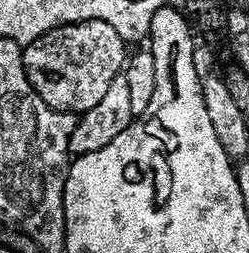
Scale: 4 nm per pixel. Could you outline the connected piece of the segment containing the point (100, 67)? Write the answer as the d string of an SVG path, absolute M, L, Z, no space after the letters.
M105 20L65 22L47 30L23 46L23 63L29 84L54 110L70 112L76 116L93 108L105 96L109 84L124 69L129 57L128 47L117 36L117 28Z

